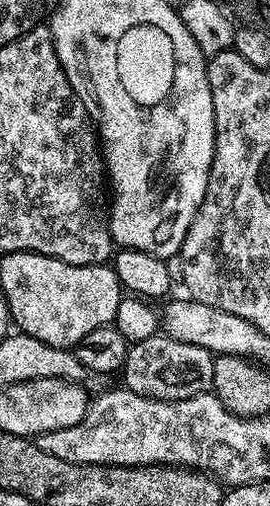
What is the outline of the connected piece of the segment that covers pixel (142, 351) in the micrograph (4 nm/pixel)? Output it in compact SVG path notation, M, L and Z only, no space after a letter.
M156 334L137 344L130 344L123 369L124 387L135 394L152 400L186 400L212 389L214 353L203 346L191 346L191 342L179 342L164 334Z

